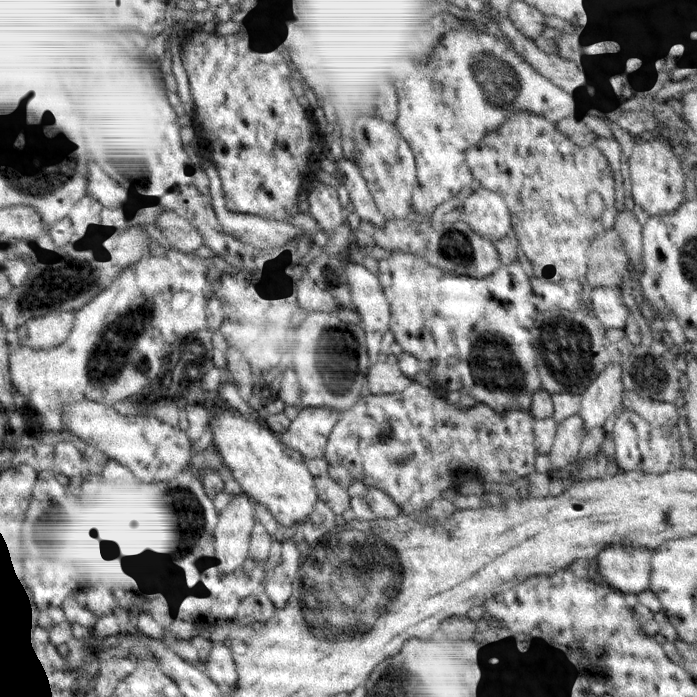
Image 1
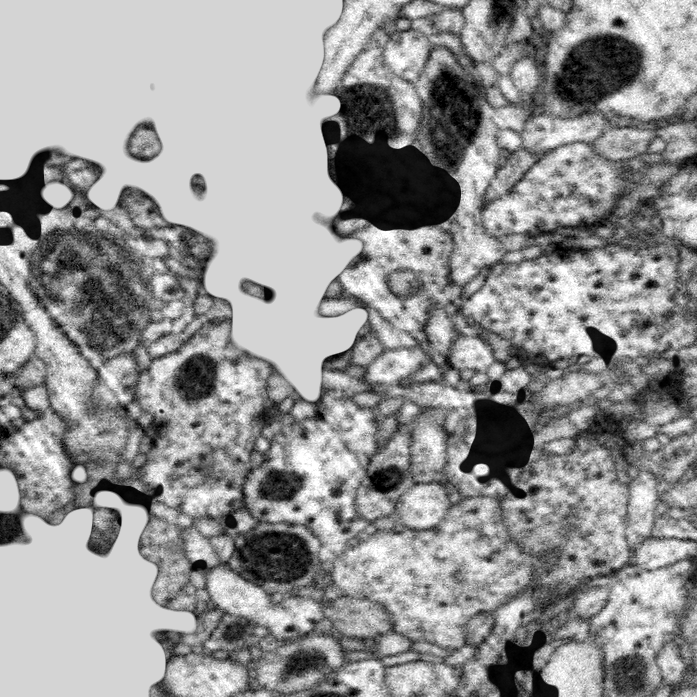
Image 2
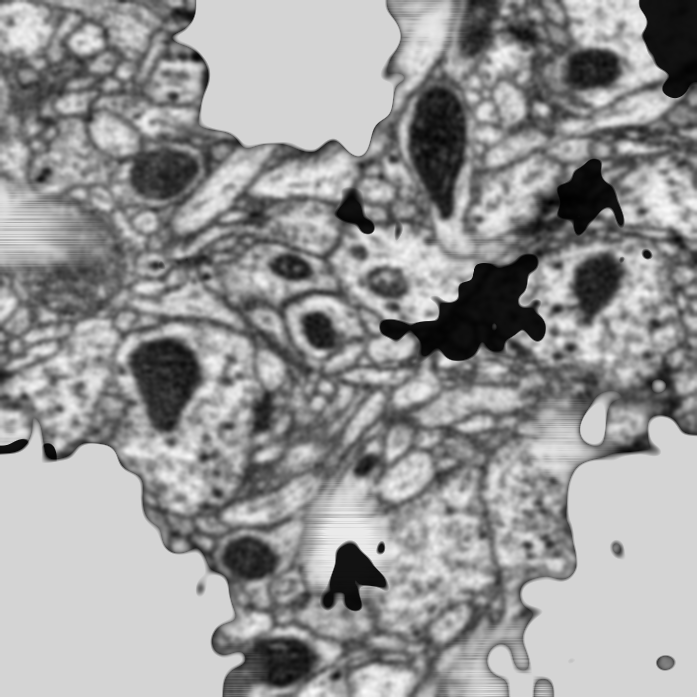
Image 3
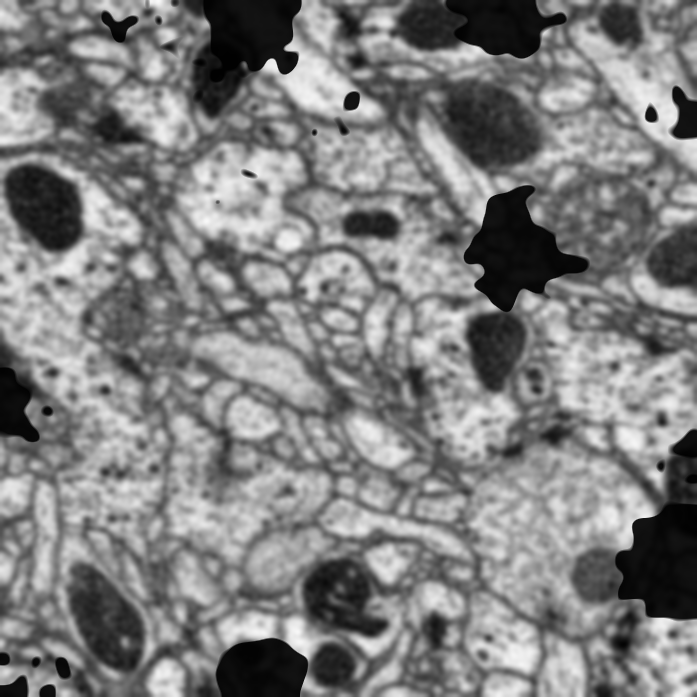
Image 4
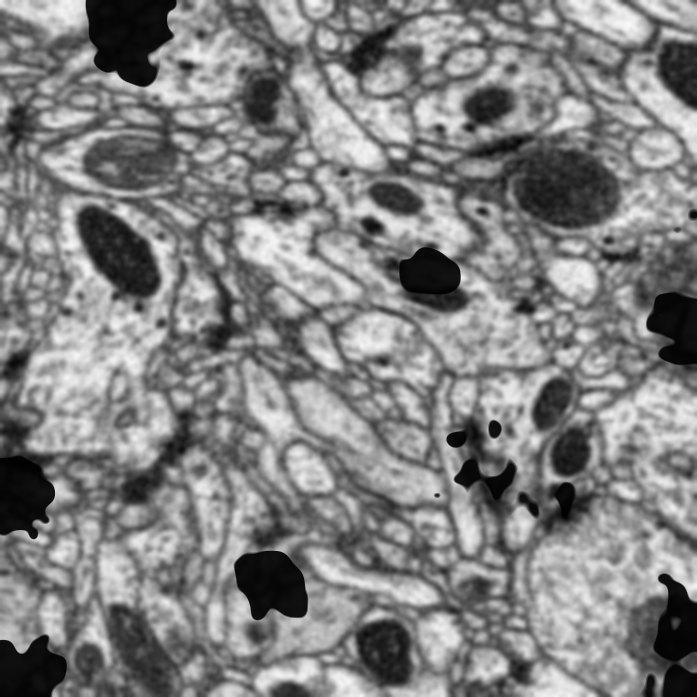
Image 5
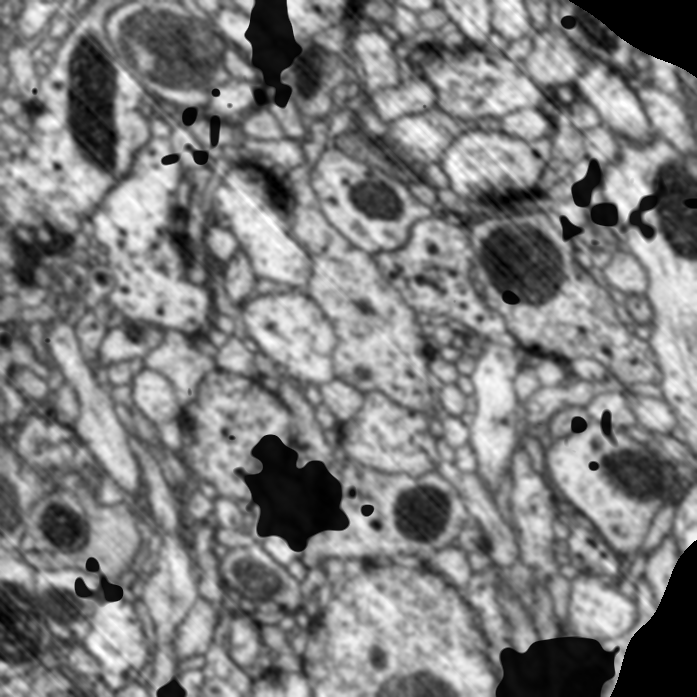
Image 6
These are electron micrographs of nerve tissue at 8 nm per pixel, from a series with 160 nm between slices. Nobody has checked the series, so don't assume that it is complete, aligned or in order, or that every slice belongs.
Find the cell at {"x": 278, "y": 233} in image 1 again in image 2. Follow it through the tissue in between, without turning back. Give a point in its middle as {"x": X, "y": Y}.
{"x": 457, "y": 131}

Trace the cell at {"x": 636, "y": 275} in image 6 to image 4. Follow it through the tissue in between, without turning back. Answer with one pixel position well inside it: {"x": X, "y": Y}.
{"x": 564, "y": 90}

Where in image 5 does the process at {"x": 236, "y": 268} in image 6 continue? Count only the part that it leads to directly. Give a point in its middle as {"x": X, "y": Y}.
{"x": 317, "y": 345}

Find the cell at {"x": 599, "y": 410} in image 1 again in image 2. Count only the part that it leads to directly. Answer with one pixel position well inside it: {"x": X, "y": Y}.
{"x": 294, "y": 616}

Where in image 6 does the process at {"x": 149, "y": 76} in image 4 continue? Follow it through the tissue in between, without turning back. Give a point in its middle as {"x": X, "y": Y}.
{"x": 230, "y": 99}

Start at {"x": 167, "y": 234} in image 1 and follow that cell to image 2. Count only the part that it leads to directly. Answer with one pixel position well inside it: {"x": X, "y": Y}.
{"x": 518, "y": 163}

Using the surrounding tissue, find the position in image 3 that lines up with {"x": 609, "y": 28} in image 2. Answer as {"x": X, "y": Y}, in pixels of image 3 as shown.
{"x": 591, "y": 35}

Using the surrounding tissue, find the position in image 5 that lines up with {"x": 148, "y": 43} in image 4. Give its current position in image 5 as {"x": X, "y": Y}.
{"x": 207, "y": 115}

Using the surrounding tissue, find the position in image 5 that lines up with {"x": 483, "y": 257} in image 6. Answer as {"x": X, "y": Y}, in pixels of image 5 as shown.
{"x": 522, "y": 202}

